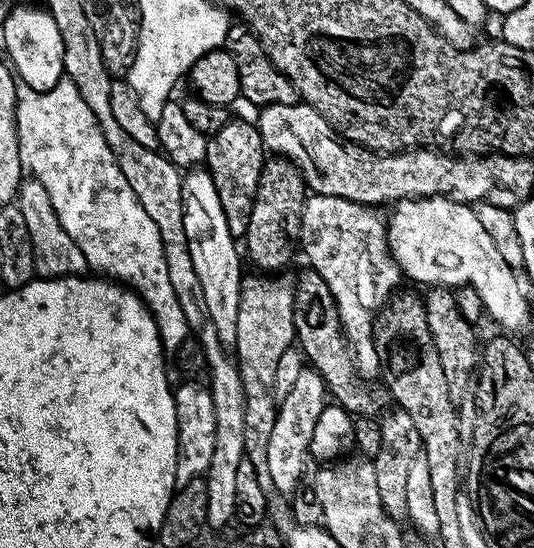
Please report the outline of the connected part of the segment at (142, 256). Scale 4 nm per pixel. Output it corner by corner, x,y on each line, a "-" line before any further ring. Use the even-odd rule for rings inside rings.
62,78
48,92
36,92
28,83
18,83
17,132
24,171
43,184
63,230
75,238
75,246
83,250
90,269
132,288
157,319
162,348
166,353
177,353
191,333
167,275
163,238
143,210
143,202
135,198
131,182
123,178
103,130
91,114
91,106
83,102
83,94
75,90
75,82

